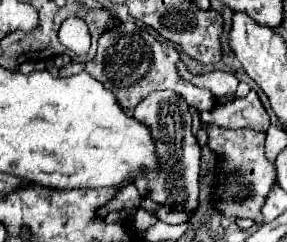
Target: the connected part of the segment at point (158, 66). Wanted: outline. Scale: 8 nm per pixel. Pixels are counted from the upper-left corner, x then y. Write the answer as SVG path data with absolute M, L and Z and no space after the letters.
M122 22L100 36L98 52L90 62L70 62L64 68L60 68L60 76L72 76L78 72L92 74L96 80L100 80L108 90L116 94L120 106L124 106L126 112L132 112L140 104L140 100L144 100L150 92L156 90L172 90L200 112L212 110L214 96L208 90L196 88L192 82L182 78L178 72L178 62L180 62L180 54L174 46L160 44L154 36L138 28L134 22L126 22L126 24Z

